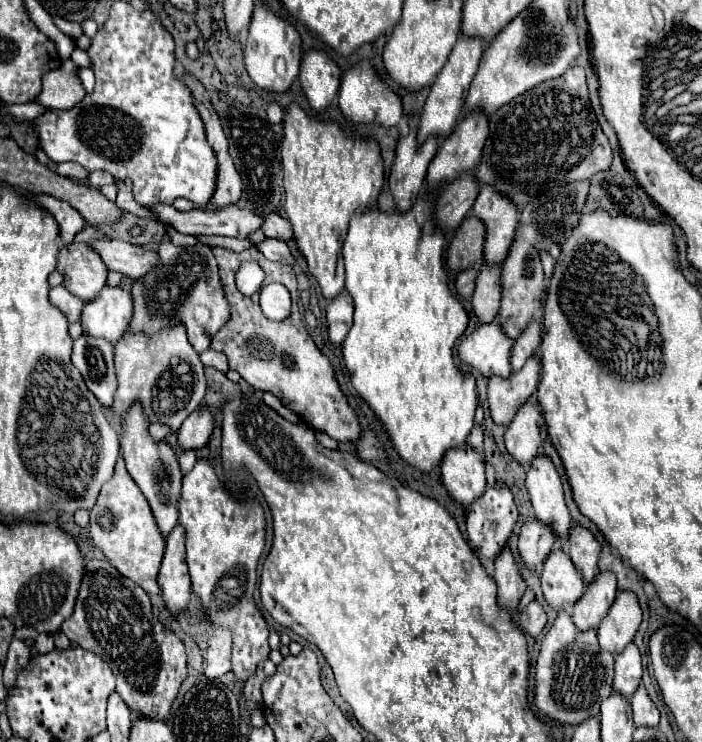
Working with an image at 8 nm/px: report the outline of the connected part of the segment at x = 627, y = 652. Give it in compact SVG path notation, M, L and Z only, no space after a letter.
M631 643L627 649L623 649L615 657L615 679L613 679L613 693L619 693L627 699L635 693L635 689L641 685L641 653L639 649Z

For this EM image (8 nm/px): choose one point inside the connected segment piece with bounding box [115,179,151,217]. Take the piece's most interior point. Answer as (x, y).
(125, 200)

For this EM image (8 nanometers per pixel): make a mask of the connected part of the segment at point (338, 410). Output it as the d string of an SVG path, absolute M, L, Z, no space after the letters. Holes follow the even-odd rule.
M213 247L215 259L219 263L219 275L223 289L227 293L227 301L231 305L231 319L221 331L211 339L211 349L225 353L229 359L229 369L237 371L251 387L275 393L285 407L295 411L297 415L303 415L301 419L319 431L325 431L329 437L337 441L355 441L359 437L359 421L353 413L353 409L347 405L345 395L341 393L333 367L325 355L315 347L311 335L305 329L303 319L299 317L299 293L293 269L283 263L271 263L257 249L247 249L241 253ZM244 261L259 263L259 267L265 271L265 283L273 281L283 283L291 295L291 313L285 321L273 323L269 321L261 309L259 309L259 295L243 295L235 285L235 275L239 271L239 265Z

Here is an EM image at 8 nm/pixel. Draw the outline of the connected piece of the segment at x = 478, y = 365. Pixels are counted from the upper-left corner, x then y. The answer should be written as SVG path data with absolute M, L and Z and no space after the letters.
M493 321L489 325L479 325L467 339L459 345L459 359L479 371L483 377L507 377L511 373L509 351L513 341L501 331Z

